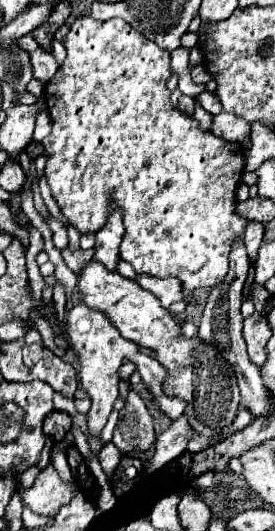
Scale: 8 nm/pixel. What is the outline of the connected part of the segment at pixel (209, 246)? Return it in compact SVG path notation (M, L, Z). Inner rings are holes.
M91 16L77 18L71 24L71 30L65 38L65 48L67 48L67 58L59 66L57 74L45 84L45 104L47 104L47 110L49 110L51 120L53 120L53 130L41 142L43 148L45 148L45 154L49 156L47 166L45 166L47 182L49 182L53 198L59 204L65 218L79 232L97 232L105 224L105 218L109 214L109 198L111 198L113 204L121 210L123 220L125 220L125 236L123 236L123 246L121 246L121 258L127 260L135 268L135 272L151 274L151 276L159 276L159 278L175 276L183 282L185 292L195 290L195 288L207 288L209 290L217 282L223 282L223 278L227 274L227 256L229 256L229 250L231 250L231 242L235 238L243 238L243 230L245 230L245 224L247 224L247 220L243 220L239 214L235 214L235 204L237 204L235 190L237 190L237 184L239 184L243 168L245 168L245 148L237 142L227 142L223 138L217 138L211 132L203 132L193 116L185 116L171 106L171 100L169 100L171 92L165 86L165 80L171 76L169 52L159 48L155 42L147 40L137 30L133 30L123 18L111 18L111 20L105 20L105 22L99 22Z

